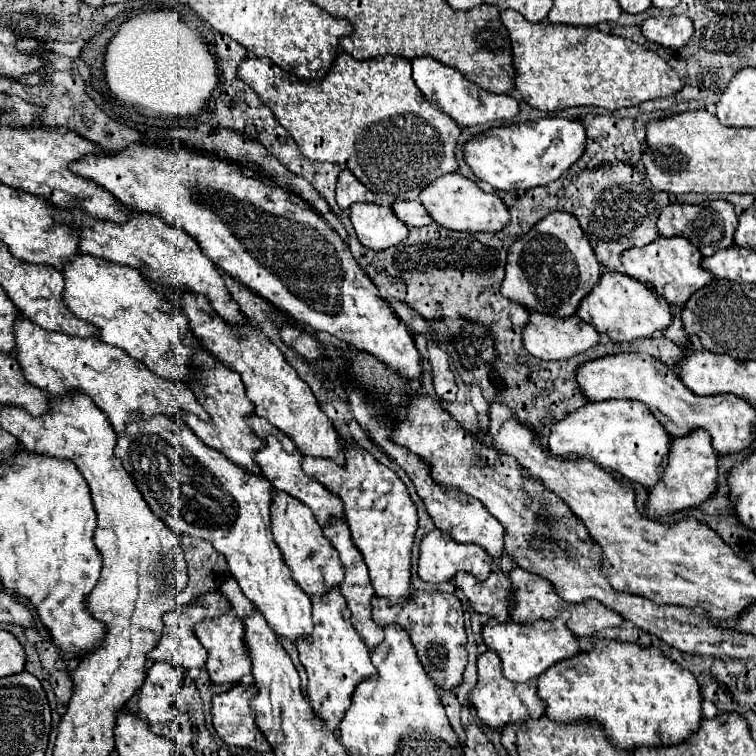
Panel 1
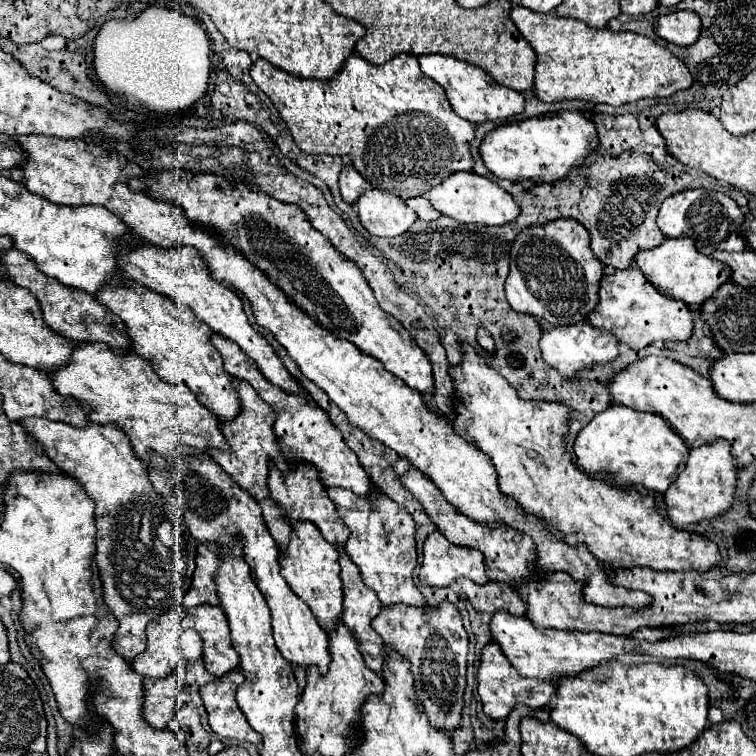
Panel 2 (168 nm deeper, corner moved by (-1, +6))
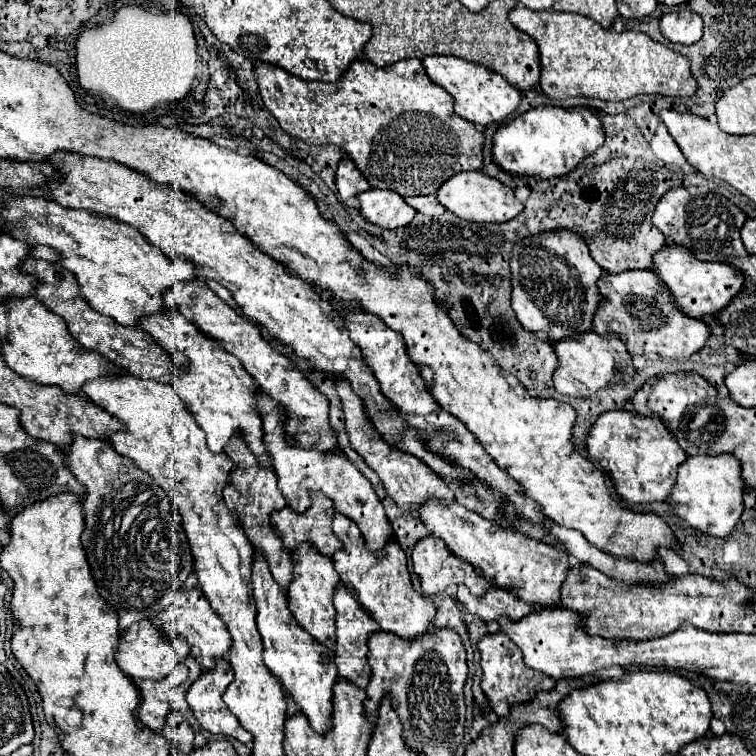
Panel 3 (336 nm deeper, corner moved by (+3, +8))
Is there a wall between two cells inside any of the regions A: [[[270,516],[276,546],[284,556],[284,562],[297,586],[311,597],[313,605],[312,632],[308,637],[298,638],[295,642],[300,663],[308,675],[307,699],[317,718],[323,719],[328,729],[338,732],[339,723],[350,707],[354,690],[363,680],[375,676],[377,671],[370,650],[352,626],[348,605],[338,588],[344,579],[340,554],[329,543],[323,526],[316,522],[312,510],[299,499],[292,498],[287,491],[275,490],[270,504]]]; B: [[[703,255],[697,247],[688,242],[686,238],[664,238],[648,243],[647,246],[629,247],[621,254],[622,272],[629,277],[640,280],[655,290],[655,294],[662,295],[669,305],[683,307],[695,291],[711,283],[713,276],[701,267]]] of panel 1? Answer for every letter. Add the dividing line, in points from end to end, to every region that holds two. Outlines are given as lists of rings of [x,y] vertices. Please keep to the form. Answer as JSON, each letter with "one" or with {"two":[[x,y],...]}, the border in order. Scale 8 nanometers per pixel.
{"A":{"two":[[337,587],[329,589],[321,596],[311,597]]},"B":"one"}

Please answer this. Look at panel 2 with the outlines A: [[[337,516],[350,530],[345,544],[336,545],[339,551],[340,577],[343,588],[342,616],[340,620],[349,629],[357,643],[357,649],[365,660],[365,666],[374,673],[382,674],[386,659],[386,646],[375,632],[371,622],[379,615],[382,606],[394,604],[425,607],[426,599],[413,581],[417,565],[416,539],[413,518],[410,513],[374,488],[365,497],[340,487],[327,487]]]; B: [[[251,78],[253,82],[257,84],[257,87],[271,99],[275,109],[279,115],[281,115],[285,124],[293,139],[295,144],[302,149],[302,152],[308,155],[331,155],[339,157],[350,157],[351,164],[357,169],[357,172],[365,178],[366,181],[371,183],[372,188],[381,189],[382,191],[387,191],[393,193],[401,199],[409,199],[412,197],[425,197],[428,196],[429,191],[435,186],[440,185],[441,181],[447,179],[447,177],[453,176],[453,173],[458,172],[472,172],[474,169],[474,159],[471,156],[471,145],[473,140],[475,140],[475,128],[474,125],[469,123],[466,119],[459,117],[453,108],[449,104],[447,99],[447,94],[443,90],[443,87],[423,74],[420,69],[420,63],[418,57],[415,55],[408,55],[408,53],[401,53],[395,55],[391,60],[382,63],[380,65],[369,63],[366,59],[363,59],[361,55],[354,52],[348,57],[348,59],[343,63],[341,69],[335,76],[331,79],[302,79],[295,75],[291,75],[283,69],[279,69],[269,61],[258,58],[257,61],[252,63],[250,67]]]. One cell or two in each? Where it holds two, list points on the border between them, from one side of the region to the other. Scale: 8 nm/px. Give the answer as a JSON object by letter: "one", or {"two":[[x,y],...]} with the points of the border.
{"A":{"two":[[344,544],[343,550],[345,554],[357,567],[360,579],[376,595],[381,606]]},"B":"one"}

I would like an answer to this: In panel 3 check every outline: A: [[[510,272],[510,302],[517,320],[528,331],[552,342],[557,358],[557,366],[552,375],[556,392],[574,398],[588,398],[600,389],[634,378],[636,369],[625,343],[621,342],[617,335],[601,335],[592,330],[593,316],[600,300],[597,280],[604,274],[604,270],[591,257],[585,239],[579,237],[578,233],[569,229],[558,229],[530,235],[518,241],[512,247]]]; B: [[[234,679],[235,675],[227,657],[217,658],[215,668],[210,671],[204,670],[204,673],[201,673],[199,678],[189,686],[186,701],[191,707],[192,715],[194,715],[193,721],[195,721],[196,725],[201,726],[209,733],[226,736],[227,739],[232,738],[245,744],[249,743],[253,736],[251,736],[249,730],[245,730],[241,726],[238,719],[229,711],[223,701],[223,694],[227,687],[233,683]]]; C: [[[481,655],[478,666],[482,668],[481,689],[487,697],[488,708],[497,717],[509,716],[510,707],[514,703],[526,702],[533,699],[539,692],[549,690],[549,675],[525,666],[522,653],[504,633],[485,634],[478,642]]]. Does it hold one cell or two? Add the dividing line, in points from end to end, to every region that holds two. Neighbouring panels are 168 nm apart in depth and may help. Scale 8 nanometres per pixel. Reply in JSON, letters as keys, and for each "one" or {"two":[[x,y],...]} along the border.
{"A":{"two":[[591,330],[585,330],[576,336],[570,335],[552,342]]},"B":"one","C":"one"}

